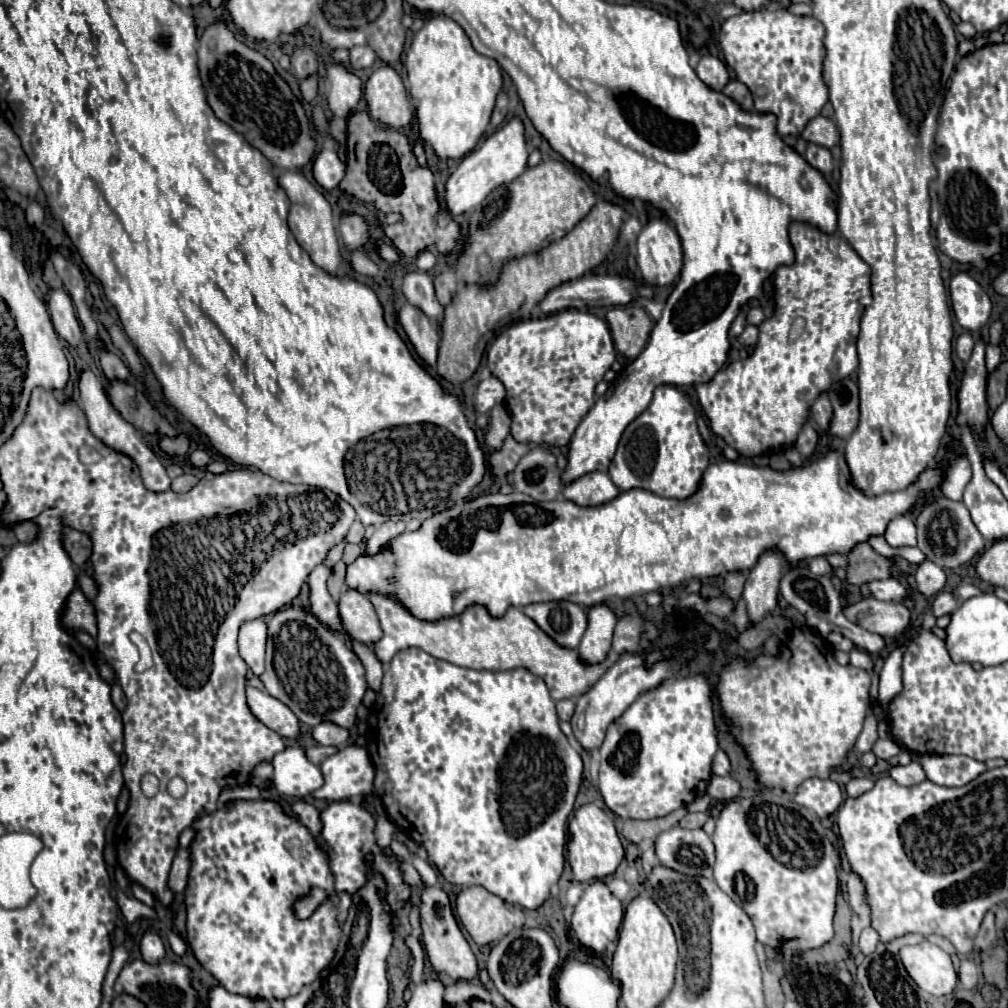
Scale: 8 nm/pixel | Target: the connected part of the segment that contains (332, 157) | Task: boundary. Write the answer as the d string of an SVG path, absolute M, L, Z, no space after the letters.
M322 149L314 159L314 179L326 191L332 191L340 185L346 175L346 165L338 159L336 151Z

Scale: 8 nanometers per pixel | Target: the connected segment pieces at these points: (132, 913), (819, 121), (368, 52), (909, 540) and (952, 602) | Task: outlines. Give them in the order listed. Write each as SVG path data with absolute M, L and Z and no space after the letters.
M118 890L116 900L120 912L128 922L132 925L138 918L149 917L155 919L157 917L156 911L144 903L138 901L134 897L127 896L122 890Z
M818 115L806 125L806 129L800 133L800 137L806 143L816 143L816 145L822 145L822 147L830 149L832 145L838 143L838 129L830 119Z
M362 45L362 47L352 47L350 49L350 63L354 69L368 69L376 63L376 53L372 47Z
M896 517L888 523L884 539L893 548L900 548L902 545L916 545L917 531L914 521L910 517Z
M940 593L940 595L936 595L936 599L932 603L932 613L938 619L942 615L952 613L956 607L958 607L958 599L952 593Z

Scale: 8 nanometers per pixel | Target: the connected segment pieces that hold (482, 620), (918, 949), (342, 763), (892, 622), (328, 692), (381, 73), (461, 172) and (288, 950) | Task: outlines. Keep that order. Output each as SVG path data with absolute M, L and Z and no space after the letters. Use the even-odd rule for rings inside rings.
M368 593L368 599L372 601L380 625L382 625L382 639L372 643L374 655L380 663L390 663L390 659L396 655L396 651L404 649L404 643L408 647L418 647L430 653L436 659L448 661L452 665L470 667L470 669L488 669L488 671L506 671L516 667L526 667L534 675L542 677L544 683L550 689L552 699L568 699L574 695L582 695L598 681L598 677L622 655L622 651L638 651L640 637L654 641L658 637L658 629L652 623L642 621L642 617L622 617L614 631L614 643L608 659L602 665L584 665L578 659L578 653L572 649L564 649L556 645L530 617L522 613L518 607L510 607L504 617L492 617L486 607L474 603L468 605L460 615L456 617L444 617L438 621L422 621L414 617L398 599L392 595L380 595L380 593Z
M930 941L902 947L900 959L916 985L934 997L950 995L958 985L950 955Z
M348 745L320 765L324 785L312 793L314 799L340 801L374 791L374 767L364 747Z
M868 595L860 603L852 603L844 609L844 615L850 621L856 621L870 633L880 633L886 639L894 639L902 635L910 627L910 609L900 603L884 603Z
M300 605L282 609L268 619L266 671L260 679L272 697L288 705L292 713L310 727L332 721L350 729L356 721L356 709L368 689L366 669L356 653Z
M382 63L366 81L364 97L370 109L370 115L394 129L410 125L414 109L408 97L408 91L402 83L402 77L392 65Z
M516 115L512 117L502 129L490 135L478 149L468 153L456 171L446 181L446 207L452 215L462 215L478 207L496 187L514 181L528 165L528 145L526 145L526 131L522 119Z
M236 801L228 809L220 807L216 813L204 813L194 827L198 835L190 845L192 869L184 903L188 945L196 959L230 993L250 999L286 999L296 995L330 963L342 931L336 921L338 897L332 891L334 879L324 851L298 819L286 815L274 801ZM314 885L326 889L330 899L320 905L310 919L298 921L292 913L292 903Z

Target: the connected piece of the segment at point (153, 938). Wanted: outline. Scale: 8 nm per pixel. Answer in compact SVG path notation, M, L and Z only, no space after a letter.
M144 931L140 939L140 953L146 963L158 963L164 957L164 943L156 931Z

